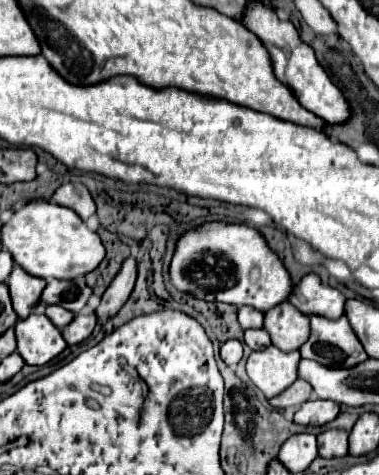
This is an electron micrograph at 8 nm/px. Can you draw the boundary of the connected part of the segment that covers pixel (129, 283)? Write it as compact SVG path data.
M127 257L121 263L119 273L115 275L111 285L103 293L101 303L97 307L97 317L101 323L105 321L105 317L115 315L123 307L123 303L129 299L129 295L133 291L135 279L137 279L137 261L135 261L135 257Z

